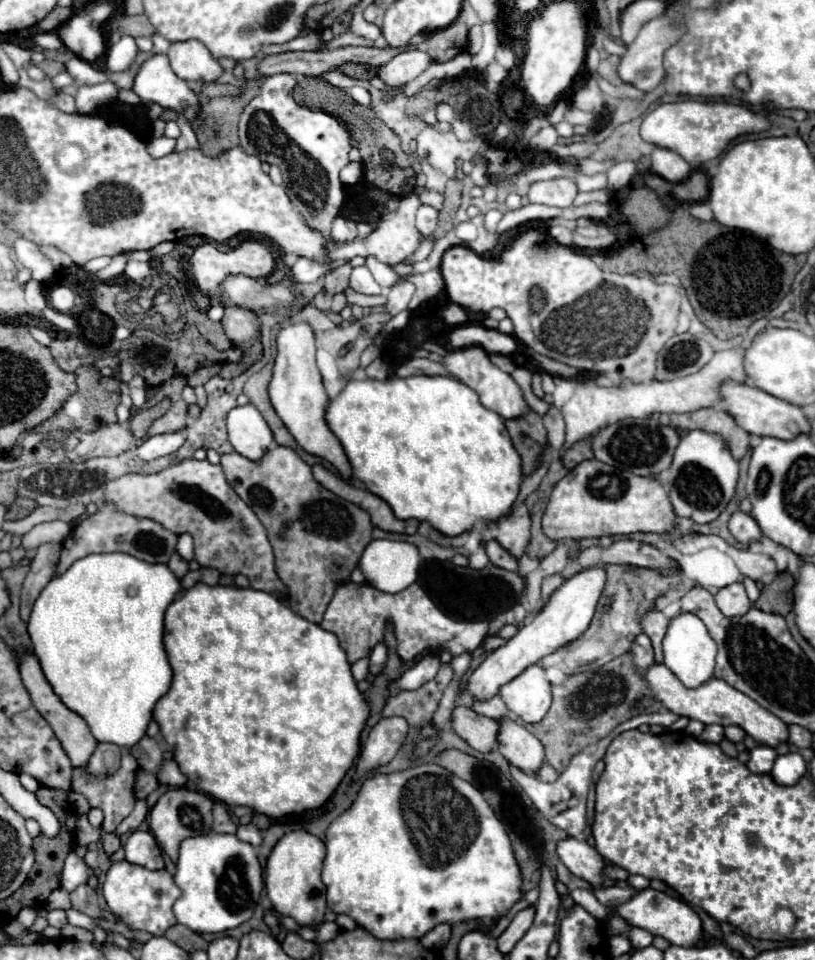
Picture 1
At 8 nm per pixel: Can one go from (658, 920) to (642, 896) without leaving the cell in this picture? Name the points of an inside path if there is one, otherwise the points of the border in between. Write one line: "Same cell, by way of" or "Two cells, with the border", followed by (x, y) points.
Same cell, by way of (642, 921)

